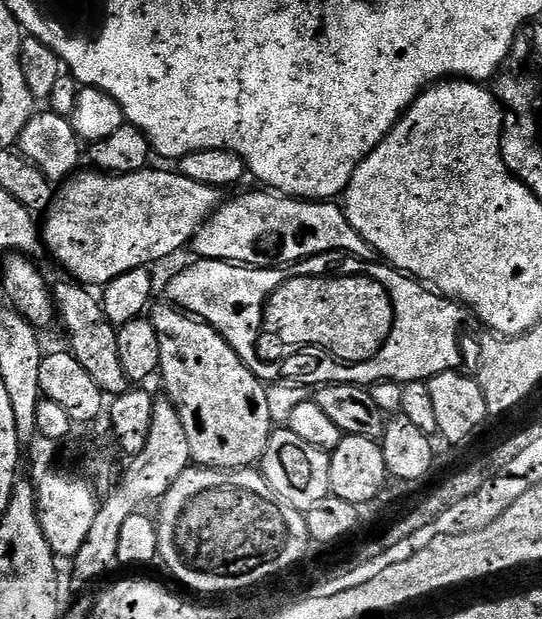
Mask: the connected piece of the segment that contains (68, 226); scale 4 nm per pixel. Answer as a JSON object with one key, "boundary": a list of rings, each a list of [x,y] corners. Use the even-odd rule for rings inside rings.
{"boundary":[[[147,168],[131,174],[107,174],[89,169],[71,174],[57,187],[54,200],[44,214],[46,226],[44,222],[40,233],[45,247],[66,265],[69,277],[91,288],[105,287],[107,282],[116,280],[116,276],[124,276],[124,272],[141,266],[153,267],[153,262],[170,258],[185,246],[187,249],[199,228],[220,205],[219,187],[196,184],[196,180],[188,180],[188,176],[173,169]]]}

